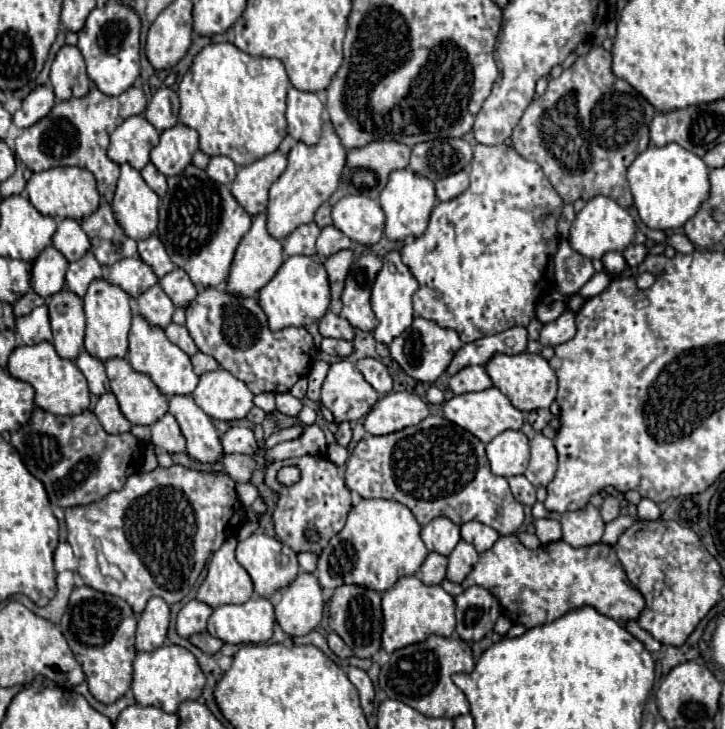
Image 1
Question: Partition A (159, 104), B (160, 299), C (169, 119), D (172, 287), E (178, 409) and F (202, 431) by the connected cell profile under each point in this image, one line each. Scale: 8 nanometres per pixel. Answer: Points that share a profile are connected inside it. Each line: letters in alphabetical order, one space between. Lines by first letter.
A C
B
D
E F

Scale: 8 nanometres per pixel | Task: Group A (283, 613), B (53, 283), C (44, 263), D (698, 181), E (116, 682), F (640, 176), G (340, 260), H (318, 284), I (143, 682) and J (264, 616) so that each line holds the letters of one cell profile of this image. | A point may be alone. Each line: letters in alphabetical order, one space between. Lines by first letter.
A
B C
D F
E
G
H
I
J

